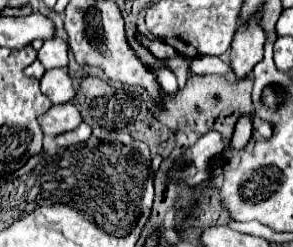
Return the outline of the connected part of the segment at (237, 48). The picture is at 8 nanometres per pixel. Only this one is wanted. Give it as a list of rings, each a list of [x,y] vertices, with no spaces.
[[[259,16],[247,20],[247,24],[239,24],[231,42],[231,64],[237,78],[245,78],[253,66],[263,60],[263,44],[265,36],[263,28],[259,28]]]

